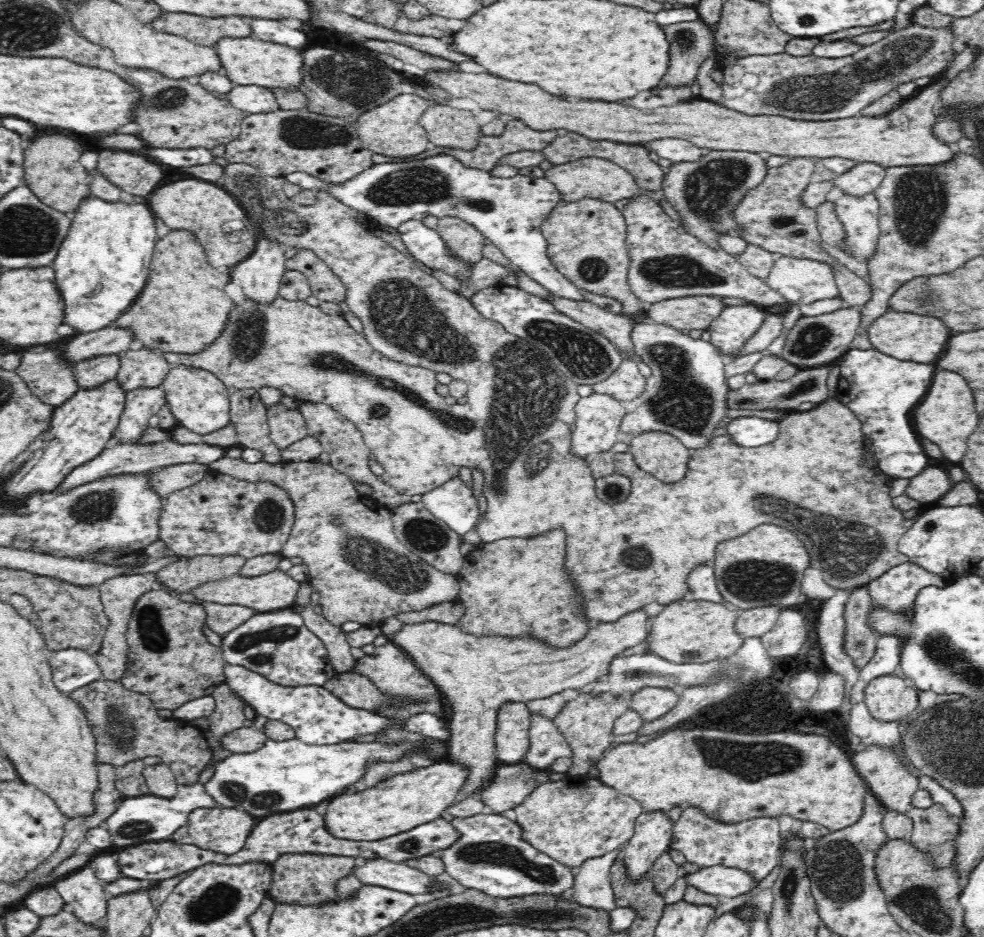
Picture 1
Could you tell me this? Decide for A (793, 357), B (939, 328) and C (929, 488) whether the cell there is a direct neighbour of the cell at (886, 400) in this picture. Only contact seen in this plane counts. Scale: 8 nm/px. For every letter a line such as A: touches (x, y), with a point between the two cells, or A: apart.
A: touches (843, 354)
B: touches (900, 359)
C: touches (918, 473)

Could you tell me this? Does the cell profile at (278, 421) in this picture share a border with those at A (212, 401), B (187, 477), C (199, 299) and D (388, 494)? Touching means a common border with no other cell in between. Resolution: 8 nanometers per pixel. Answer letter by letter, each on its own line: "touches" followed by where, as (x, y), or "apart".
A: apart
B: apart
C: apart
D: touches (304, 421)

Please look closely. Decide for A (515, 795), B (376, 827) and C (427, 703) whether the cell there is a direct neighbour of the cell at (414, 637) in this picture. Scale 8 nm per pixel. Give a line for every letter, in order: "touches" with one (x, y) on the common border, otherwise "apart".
A: touches (489, 782)
B: touches (461, 766)
C: touches (415, 664)

